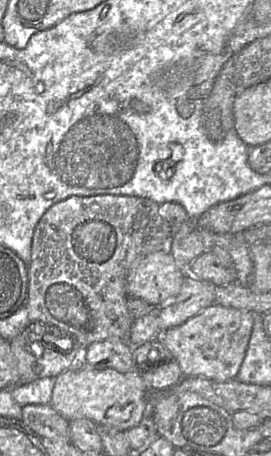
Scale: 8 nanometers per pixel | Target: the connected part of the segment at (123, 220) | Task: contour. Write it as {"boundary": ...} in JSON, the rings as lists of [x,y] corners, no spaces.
{"boundary":[[[97,195],[97,196],[72,196],[51,206],[41,217],[36,225],[31,248],[31,261],[29,265],[29,290],[27,298],[28,317],[31,322],[48,325],[58,333],[63,334],[73,344],[78,344],[84,350],[92,343],[104,340],[122,340],[129,342],[133,319],[127,309],[129,299],[126,284],[130,270],[146,255],[156,251],[170,250],[174,236],[174,228],[159,213],[160,205],[156,202],[141,197],[123,195]]]}

